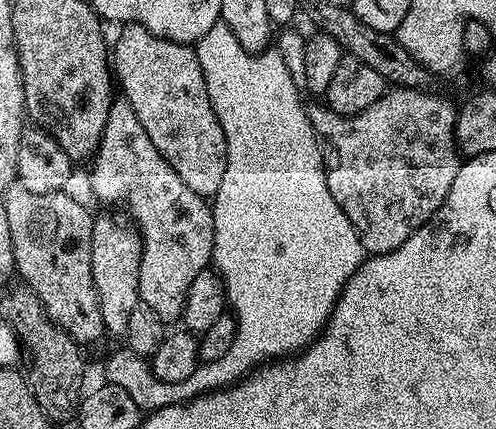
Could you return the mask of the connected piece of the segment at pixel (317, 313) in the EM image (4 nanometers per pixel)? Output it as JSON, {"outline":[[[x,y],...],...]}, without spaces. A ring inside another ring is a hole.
{"outline":[[[223,24],[215,25],[207,36],[203,36],[195,43],[197,59],[203,68],[203,80],[207,84],[207,96],[213,105],[215,116],[221,122],[223,136],[227,140],[227,168],[223,172],[223,184],[219,184],[219,192],[211,199],[211,209],[213,212],[213,257],[211,259],[212,269],[218,278],[221,279],[222,286],[225,287],[225,300],[228,309],[231,311],[233,319],[237,322],[235,340],[231,340],[231,348],[227,348],[227,358],[217,360],[211,364],[213,370],[209,374],[210,386],[201,382],[197,386],[198,395],[210,393],[211,387],[224,388],[232,386],[234,382],[240,382],[249,371],[254,371],[274,360],[285,360],[290,356],[304,351],[309,343],[320,338],[321,331],[329,322],[329,317],[333,315],[333,305],[337,302],[337,297],[353,278],[353,274],[360,268],[367,255],[351,220],[343,216],[343,208],[335,204],[335,196],[331,196],[331,188],[327,188],[325,179],[325,165],[319,152],[317,137],[313,131],[313,125],[309,119],[309,111],[306,103],[301,103],[302,91],[295,84],[291,72],[287,72],[287,64],[283,64],[283,56],[275,48],[266,48],[260,54],[253,54],[250,50],[244,50],[235,40],[235,36],[229,28]]]}

